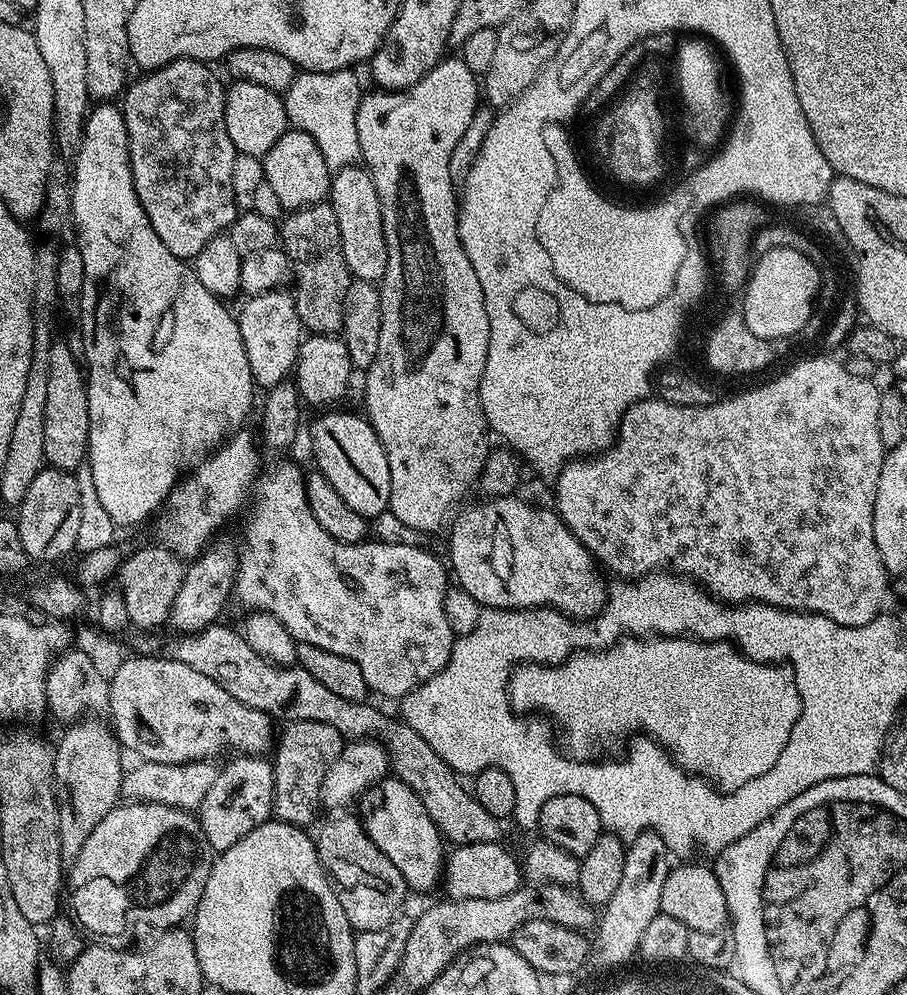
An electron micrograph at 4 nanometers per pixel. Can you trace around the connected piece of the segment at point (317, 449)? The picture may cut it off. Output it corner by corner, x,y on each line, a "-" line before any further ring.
328,410
325,416
320,416
312,424
312,452
316,455
315,467
318,471
326,477
330,482
330,486
334,486
334,490
338,490
338,494
342,494
342,502
346,502
346,506
350,506
351,510
357,511
358,514
365,518
372,518
372,516
380,516
389,511
388,503
390,502
390,466
386,462
386,450
382,446
382,442
378,438
378,434
368,423
363,415
355,416
352,412
332,412
336,410

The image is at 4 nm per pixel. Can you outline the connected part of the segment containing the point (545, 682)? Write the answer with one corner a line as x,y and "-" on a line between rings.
687,636
621,638
611,648
577,650
563,663
555,666
549,666
544,662
524,662
512,669
512,677
508,679
508,700
512,704
513,712
517,714
543,714
553,725
556,723
560,727
561,734
564,735
565,745
563,744
563,747
573,757
592,758
595,757
592,755
599,748
608,748
611,744
618,743
619,740
625,739
624,741
627,741
637,734
643,734
667,749
673,761
679,764
684,771
691,772
693,776
711,782
717,789
733,792
742,786
746,786
746,782
766,774
766,770
770,770
770,766
774,766
774,762
778,762
782,750
786,750
786,742
790,742
790,734
800,717
800,695
791,671
783,663
760,663
752,659
751,655
744,653
743,656
738,649
731,648
730,645
731,643
722,640
699,640

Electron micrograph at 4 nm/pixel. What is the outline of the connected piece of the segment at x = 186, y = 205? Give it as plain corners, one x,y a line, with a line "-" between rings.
175,60
166,66
141,75
141,80
133,79
127,85
123,93
122,111
126,130
128,131
128,149
130,150
130,166
132,167
132,177
134,178
134,190
138,194
138,202
142,210
146,210
146,218
150,218
150,226
154,226
154,234
166,242
166,250
174,254
178,259
185,262
195,261
196,256
215,236
227,233
236,220
238,209
234,198
234,162
238,155
234,142
230,142
230,134
226,134
226,118
224,117
224,94
225,85
220,85
220,80
211,72
209,65
203,60

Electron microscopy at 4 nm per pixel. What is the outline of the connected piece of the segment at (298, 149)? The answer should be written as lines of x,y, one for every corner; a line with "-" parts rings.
297,128
284,132
262,159
264,182
276,191
286,210
319,204
329,195
333,173
326,166
326,158
322,158
322,150
318,150
318,142
314,142
310,134

